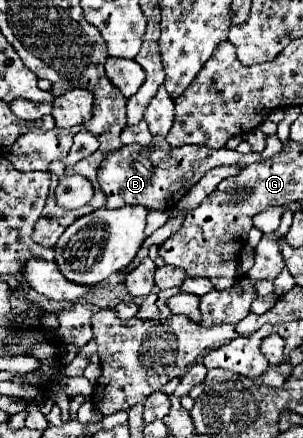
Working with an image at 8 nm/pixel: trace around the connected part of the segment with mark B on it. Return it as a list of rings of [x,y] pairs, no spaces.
[[[268,135],[266,147],[262,153],[238,153],[236,149],[208,149],[200,145],[182,145],[170,147],[162,137],[154,137],[152,147],[140,145],[122,145],[118,151],[108,153],[104,163],[98,169],[98,183],[104,195],[108,197],[106,207],[122,205],[144,205],[156,211],[170,211],[188,191],[194,187],[206,171],[222,165],[252,165],[254,161],[264,161],[282,151],[282,143],[276,135]]]

